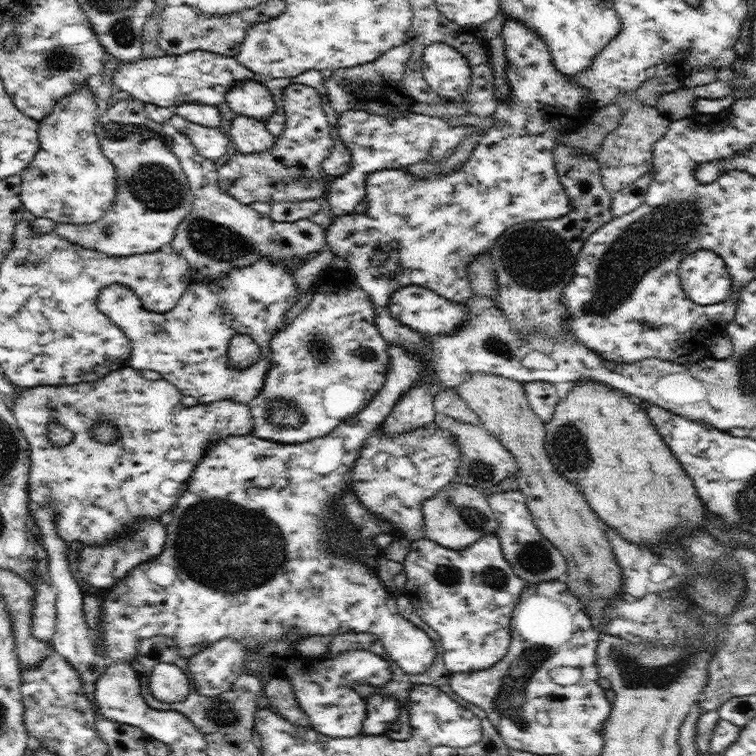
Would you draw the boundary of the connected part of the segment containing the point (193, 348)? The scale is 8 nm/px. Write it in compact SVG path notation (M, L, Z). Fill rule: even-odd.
M260 259L252 266L234 268L222 280L191 282L176 306L165 313L146 310L133 290L124 284L110 284L100 290L96 304L127 336L131 346L129 365L132 368L160 372L162 379L172 383L182 396L194 396L200 403L210 404L226 398L240 404L248 404L262 391L265 374L270 369L270 339L276 331L286 327L284 316L302 294L302 290L294 282L294 274L295 271L288 270L288 266L274 266L272 260ZM238 334L250 336L260 346L260 357L244 369L236 369L228 363L231 338Z

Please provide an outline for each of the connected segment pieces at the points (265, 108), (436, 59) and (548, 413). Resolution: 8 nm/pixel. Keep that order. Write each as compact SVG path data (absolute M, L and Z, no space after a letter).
M260 81L236 82L226 94L228 107L236 115L268 122L277 110L270 89Z
M434 42L423 51L423 75L436 93L448 99L462 99L472 85L468 58L446 42Z
M528 382L524 383L524 391L534 414L546 424L550 422L554 414L558 400L560 400L560 390L556 384L550 382Z

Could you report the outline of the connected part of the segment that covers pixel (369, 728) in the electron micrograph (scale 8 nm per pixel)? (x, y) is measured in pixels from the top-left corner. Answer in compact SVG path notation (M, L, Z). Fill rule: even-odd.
M372 694L366 697L366 719L363 733L382 736L398 718L398 697L394 695Z

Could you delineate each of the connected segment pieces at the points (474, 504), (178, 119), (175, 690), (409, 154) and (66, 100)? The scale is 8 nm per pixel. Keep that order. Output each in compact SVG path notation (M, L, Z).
M451 483L422 504L423 535L440 546L462 550L484 536L494 535L499 523L482 491L466 484Z
M175 114L168 122L168 130L180 131L188 136L190 144L196 147L196 151L206 160L214 161L217 158L224 157L230 144L230 138L226 136L220 127L212 128L202 124L194 124L182 116Z
M172 663L154 665L149 678L152 696L160 702L182 702L192 689L189 675Z
M350 109L340 114L338 130L335 137L339 137L344 146L352 154L350 168L344 174L332 179L325 199L336 217L354 213L356 206L366 198L366 177L368 174L380 170L408 168L412 163L430 159L442 159L460 145L462 139L470 137L476 126L455 126L444 122L440 118L411 113L405 118L393 118L378 114L369 114L364 110Z
M90 86L80 87L58 99L54 109L37 122L40 148L21 173L20 200L36 217L69 225L92 224L114 204L117 192L116 169L102 153L95 133L96 109Z

